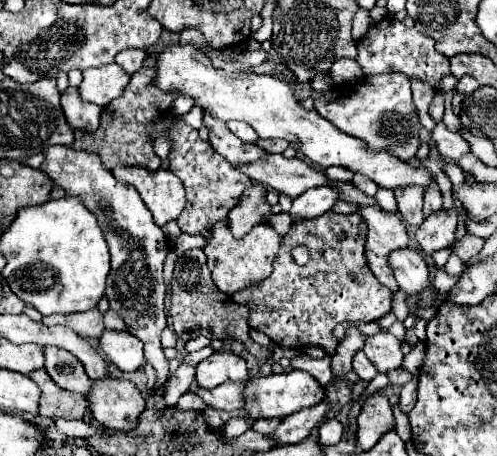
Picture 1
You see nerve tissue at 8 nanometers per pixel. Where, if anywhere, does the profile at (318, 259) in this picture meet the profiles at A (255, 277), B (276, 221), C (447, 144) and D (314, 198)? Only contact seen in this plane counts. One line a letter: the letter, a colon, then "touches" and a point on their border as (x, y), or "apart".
A: touches (268, 275)
B: touches (288, 229)
C: apart
D: touches (310, 219)

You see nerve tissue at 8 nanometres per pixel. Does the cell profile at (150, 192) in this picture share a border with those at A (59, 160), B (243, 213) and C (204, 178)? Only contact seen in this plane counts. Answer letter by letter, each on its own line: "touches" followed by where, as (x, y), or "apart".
A: touches (140, 197)
B: apart
C: touches (184, 190)

